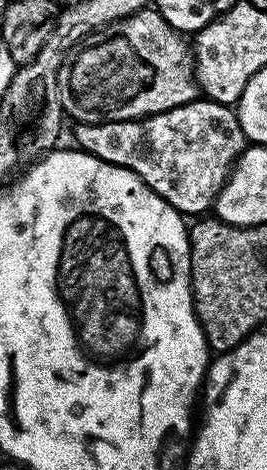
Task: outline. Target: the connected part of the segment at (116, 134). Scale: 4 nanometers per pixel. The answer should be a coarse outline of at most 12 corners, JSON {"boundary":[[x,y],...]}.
{"boundary":[[205,98],[142,120],[75,123],[178,212],[213,209],[248,146]]}

